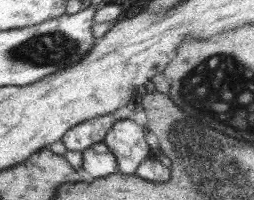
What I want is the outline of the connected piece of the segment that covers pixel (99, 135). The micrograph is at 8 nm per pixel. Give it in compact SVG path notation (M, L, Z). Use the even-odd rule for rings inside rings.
M130 103L111 114L76 124L63 136L61 141L63 141L67 150L79 152L91 148L93 144L103 143L104 137L112 128L112 124L119 122L119 120L125 120L132 108L136 106L136 103Z

